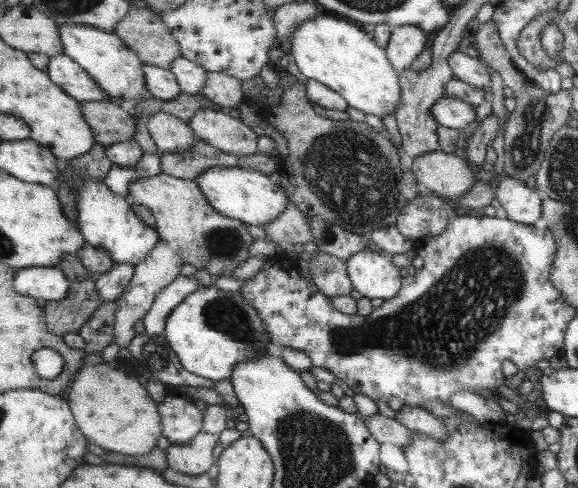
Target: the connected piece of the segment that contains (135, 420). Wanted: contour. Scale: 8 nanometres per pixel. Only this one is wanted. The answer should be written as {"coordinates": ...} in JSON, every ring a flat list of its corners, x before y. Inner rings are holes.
{"coordinates":[[101,362,80,369,66,399,71,404,76,423,81,424,81,430,87,434,89,442,111,452,129,456,149,454,157,446,159,438,164,436,164,424,157,402,139,380,127,376,113,364]]}

